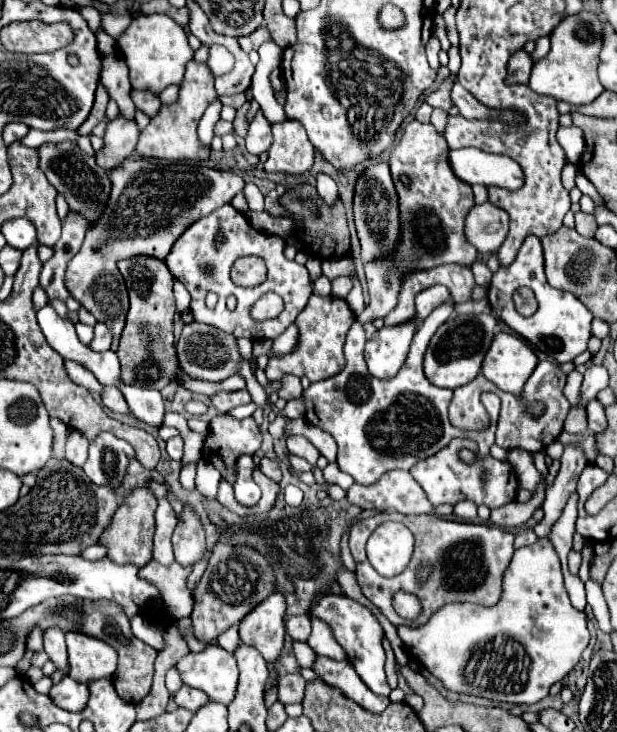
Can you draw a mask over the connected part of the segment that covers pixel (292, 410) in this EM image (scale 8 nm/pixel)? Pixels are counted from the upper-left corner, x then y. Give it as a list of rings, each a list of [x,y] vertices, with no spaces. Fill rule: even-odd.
[[[302,397],[297,399],[293,399],[287,402],[283,411],[279,411],[278,409],[274,409],[275,413],[279,416],[287,417],[290,419],[297,419],[298,417],[302,417],[305,413],[305,403]]]

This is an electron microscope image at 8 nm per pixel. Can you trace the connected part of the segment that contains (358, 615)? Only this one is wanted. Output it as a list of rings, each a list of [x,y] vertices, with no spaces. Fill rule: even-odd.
[[[327,595],[327,597],[321,597],[309,609],[309,615],[321,617],[321,621],[329,623],[333,637],[337,639],[337,643],[341,643],[341,647],[345,649],[357,675],[373,693],[377,693],[377,695],[389,695],[391,693],[391,687],[387,685],[385,671],[383,671],[383,665],[385,665],[385,649],[383,649],[385,631],[383,631],[381,623],[377,621],[377,617],[371,613],[371,609],[367,609],[365,605],[361,605],[359,601],[355,601],[347,595]]]

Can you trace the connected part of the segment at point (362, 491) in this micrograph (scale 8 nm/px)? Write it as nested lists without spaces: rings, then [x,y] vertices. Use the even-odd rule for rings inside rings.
[[[389,471],[373,485],[353,485],[347,491],[347,501],[361,507],[361,509],[379,509],[379,511],[399,511],[403,515],[423,515],[431,513],[433,505],[429,503],[425,491],[413,479],[409,471]]]

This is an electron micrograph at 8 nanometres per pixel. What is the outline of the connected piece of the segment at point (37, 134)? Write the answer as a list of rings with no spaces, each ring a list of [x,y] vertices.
[[[31,129],[27,133],[25,139],[21,139],[23,145],[29,145],[29,147],[39,147],[41,143],[47,143],[47,141],[67,141],[67,139],[77,139],[77,133],[75,131],[37,131],[37,129]]]

